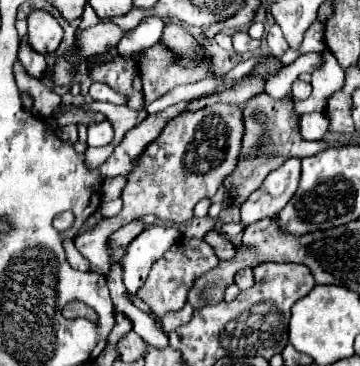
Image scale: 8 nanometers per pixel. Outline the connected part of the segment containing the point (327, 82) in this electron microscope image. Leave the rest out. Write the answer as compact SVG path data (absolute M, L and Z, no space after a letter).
M330 50L322 52L322 66L312 72L312 94L302 102L294 102L296 114L306 112L324 112L326 98L344 86L344 70L338 66L338 60L330 54Z

